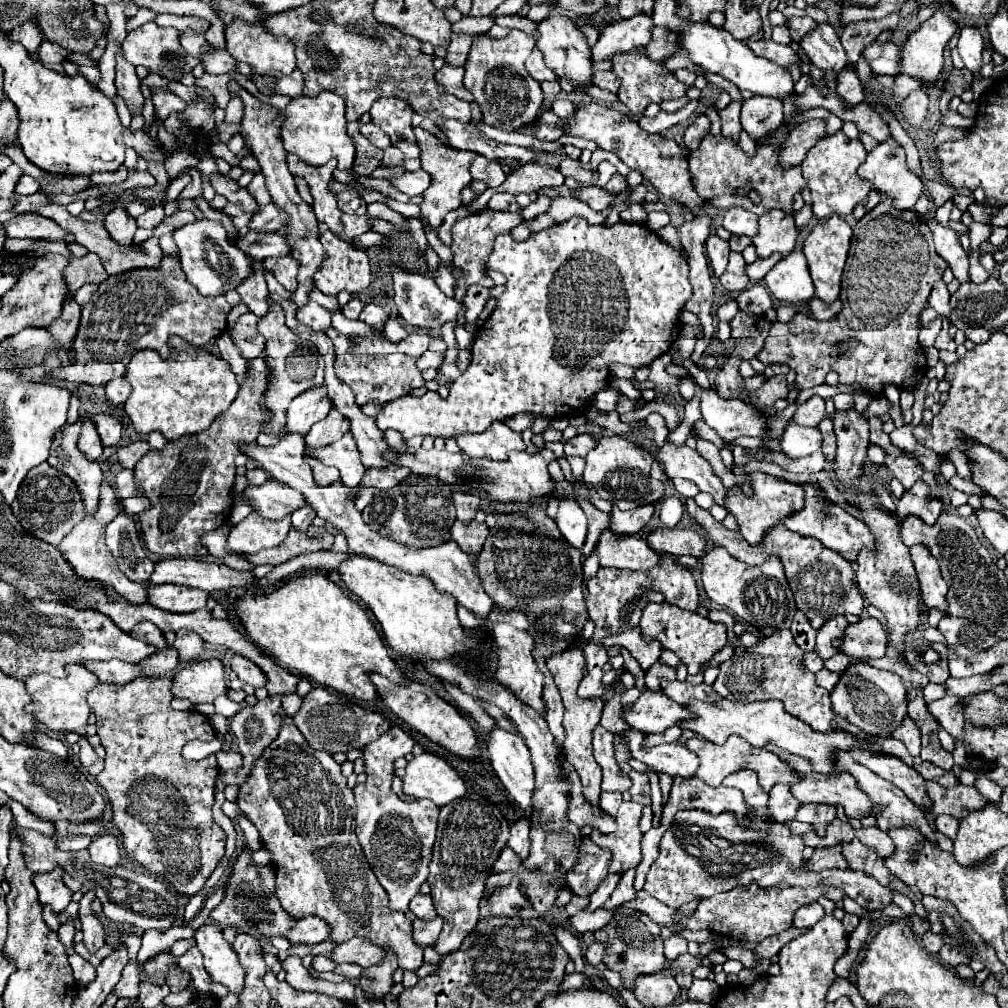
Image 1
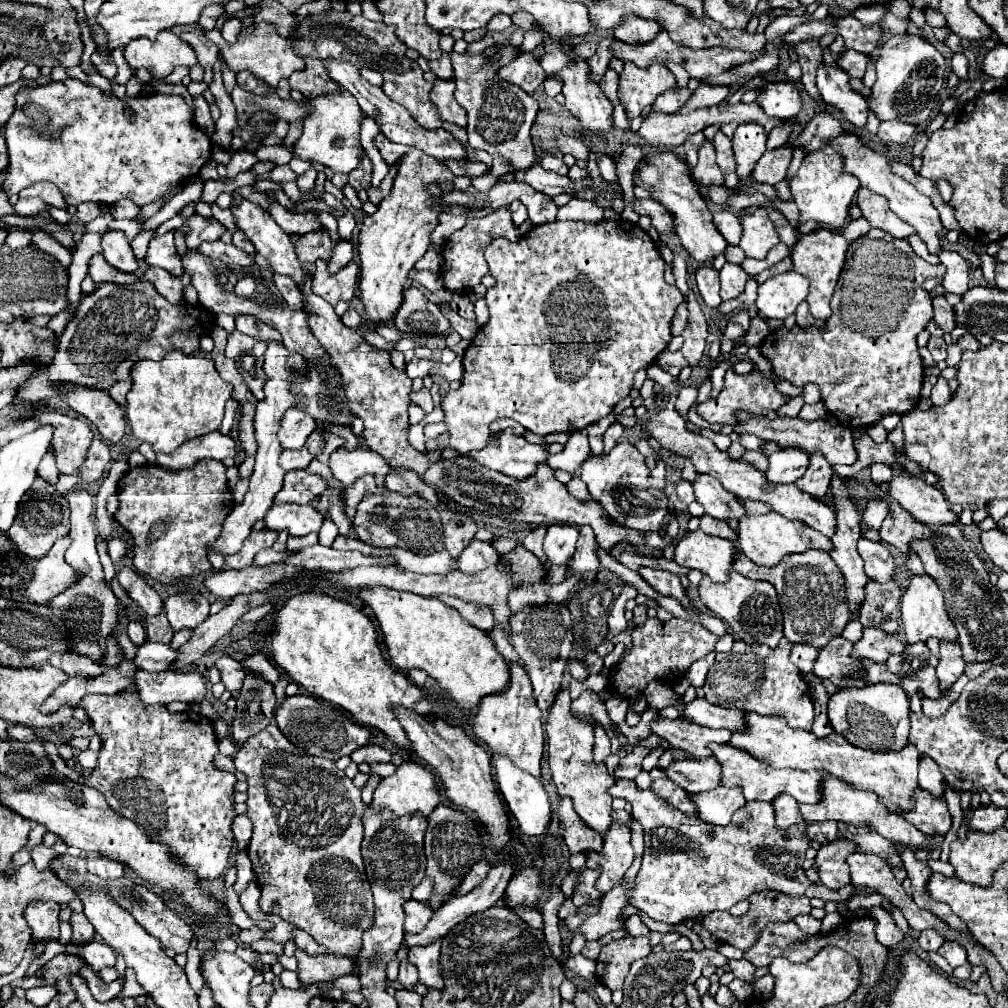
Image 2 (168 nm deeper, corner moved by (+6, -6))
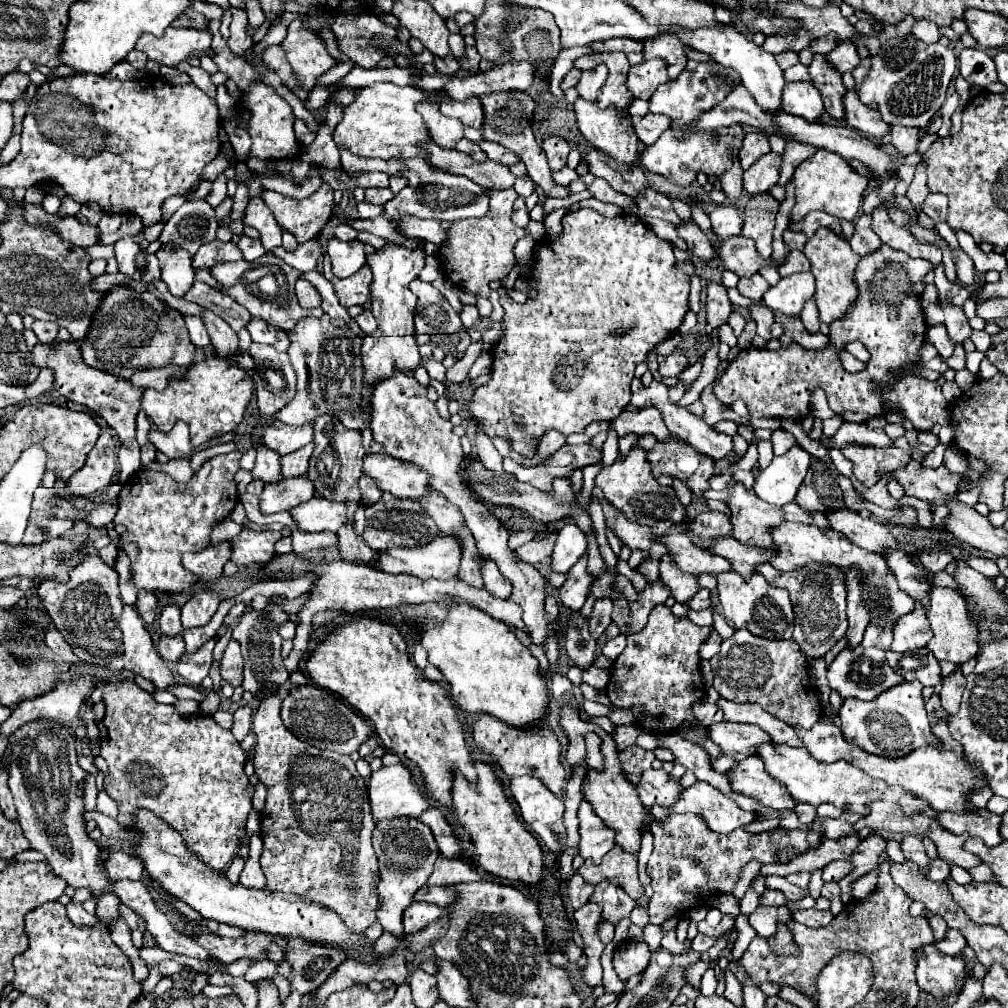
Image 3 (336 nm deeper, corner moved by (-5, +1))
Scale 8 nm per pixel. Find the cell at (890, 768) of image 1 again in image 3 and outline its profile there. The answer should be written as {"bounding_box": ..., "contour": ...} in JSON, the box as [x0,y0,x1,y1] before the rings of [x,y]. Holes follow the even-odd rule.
{"bounding_box":[939,807,1003,847],"contour":[[[971,807],[967,813],[941,813],[939,823],[955,835],[963,835],[963,833],[977,835],[989,847],[995,847],[1003,841],[1001,833],[999,833],[1001,815],[995,815],[987,809]]]}

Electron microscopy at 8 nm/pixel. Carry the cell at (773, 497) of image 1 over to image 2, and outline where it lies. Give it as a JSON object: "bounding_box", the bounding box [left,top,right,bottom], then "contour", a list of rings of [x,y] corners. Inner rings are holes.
{"bounding_box":[738,512,832,566],"contour":[[[778,512],[760,514],[760,516],[742,516],[740,526],[738,526],[738,542],[740,542],[740,550],[752,562],[756,562],[760,566],[774,566],[782,560],[782,556],[794,554],[794,552],[804,552],[808,548],[818,548],[824,552],[832,550],[830,538],[826,538],[818,530],[810,528],[808,524],[802,524],[800,520],[788,520],[788,518],[780,516]]]}

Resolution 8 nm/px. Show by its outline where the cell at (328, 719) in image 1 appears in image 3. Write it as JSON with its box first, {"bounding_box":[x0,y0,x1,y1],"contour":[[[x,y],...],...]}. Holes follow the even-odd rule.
{"bounding_box":[281,685,371,755],"contour":[[[301,685],[289,691],[283,699],[281,719],[295,737],[309,741],[317,749],[329,749],[343,755],[351,755],[367,737],[371,737],[371,727],[367,721],[349,709],[341,697],[313,685]]]}

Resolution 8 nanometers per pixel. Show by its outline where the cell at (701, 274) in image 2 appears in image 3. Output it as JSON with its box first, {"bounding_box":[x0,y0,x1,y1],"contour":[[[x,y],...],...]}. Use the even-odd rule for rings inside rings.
{"bounding_box":[705,283,731,335],"contour":[[[709,283],[705,309],[707,309],[705,335],[711,335],[715,327],[721,327],[727,323],[727,317],[731,313],[731,301],[727,297],[727,289],[721,283]]]}

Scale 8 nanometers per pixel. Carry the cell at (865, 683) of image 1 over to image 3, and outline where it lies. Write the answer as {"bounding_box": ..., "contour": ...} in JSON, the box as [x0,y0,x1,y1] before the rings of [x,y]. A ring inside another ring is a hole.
{"bounding_box":[839,681,941,759],"contour":[[[911,681],[895,685],[891,691],[881,693],[875,701],[859,701],[859,699],[843,701],[839,709],[839,729],[843,737],[871,755],[881,755],[891,759],[905,757],[911,751],[919,749],[921,745],[939,747],[941,741],[931,733],[921,691],[923,685],[919,681]]]}

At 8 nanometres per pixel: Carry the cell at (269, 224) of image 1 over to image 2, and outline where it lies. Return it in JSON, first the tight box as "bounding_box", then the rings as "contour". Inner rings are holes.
{"bounding_box":[232,230,256,254],"contour":[[[236,230],[234,234],[232,234],[232,244],[236,246],[236,248],[242,248],[244,252],[248,252],[248,254],[256,254],[256,248],[254,248],[254,244],[244,236],[244,232],[240,232],[240,230]]]}

